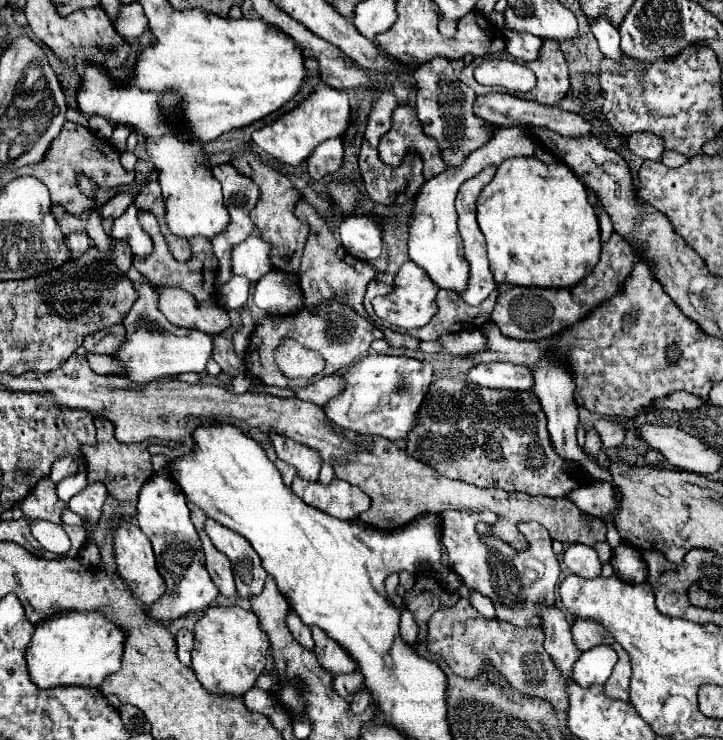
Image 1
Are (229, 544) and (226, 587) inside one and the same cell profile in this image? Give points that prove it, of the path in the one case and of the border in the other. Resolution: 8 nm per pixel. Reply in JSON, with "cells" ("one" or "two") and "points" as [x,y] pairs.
{"cells":"two","points":[[204,530],[213,542],[213,545],[229,558],[234,582],[240,596]]}

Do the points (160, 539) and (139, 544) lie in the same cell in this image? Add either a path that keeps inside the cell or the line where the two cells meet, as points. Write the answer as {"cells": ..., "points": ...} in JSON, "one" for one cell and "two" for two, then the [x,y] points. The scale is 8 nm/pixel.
{"cells":"two","points":[[134,521],[151,542],[158,572],[163,576],[166,583],[165,594]]}

